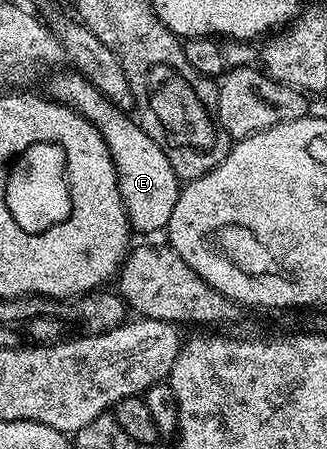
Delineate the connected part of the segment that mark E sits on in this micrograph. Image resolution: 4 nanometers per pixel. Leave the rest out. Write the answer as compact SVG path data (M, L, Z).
M70 72L59 73L52 79L50 96L61 105L71 106L103 132L109 155L119 176L121 199L132 230L139 232L140 229L143 233L166 230L169 215L173 215L173 207L177 207L181 182L165 151L157 143L153 143L153 139L149 139L149 135L134 116L128 115L122 109L116 109L79 72Z

